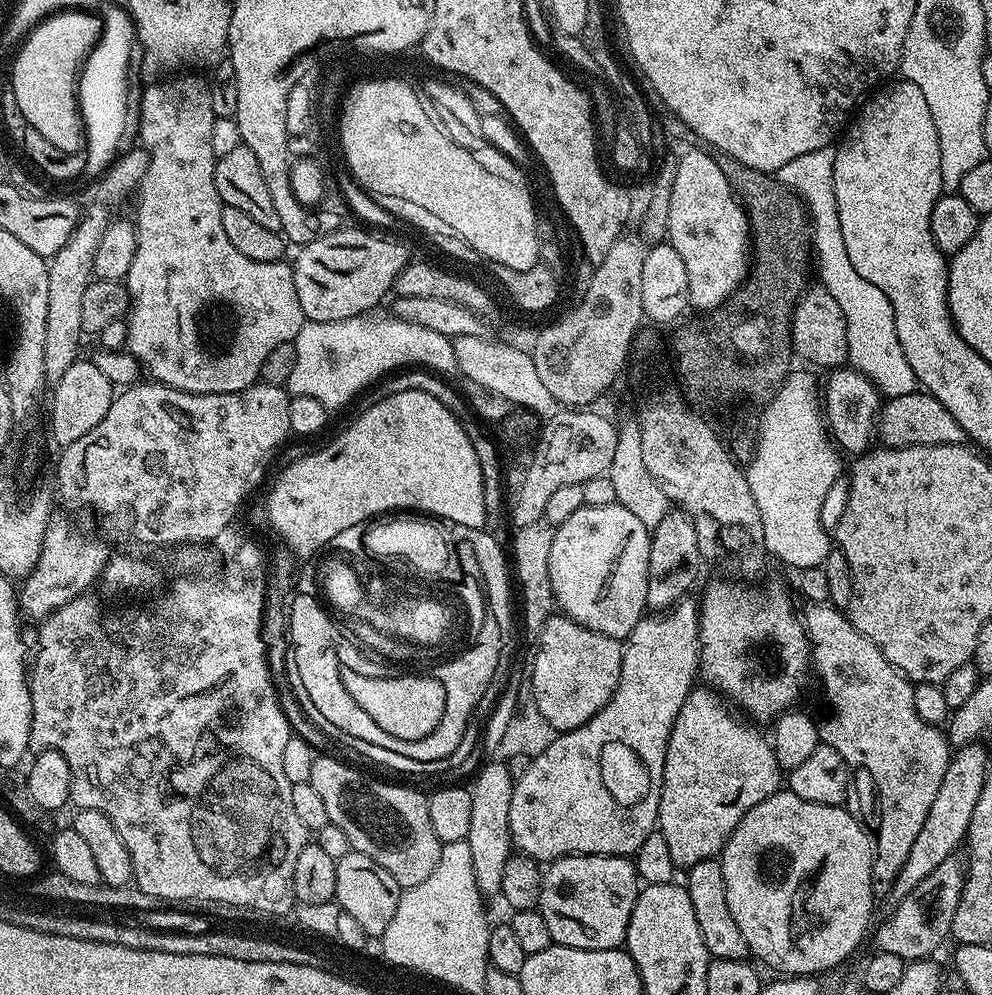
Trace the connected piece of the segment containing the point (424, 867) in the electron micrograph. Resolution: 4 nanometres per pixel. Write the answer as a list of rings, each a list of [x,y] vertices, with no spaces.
[[[332,754],[317,755],[310,770],[308,783],[318,790],[322,803],[326,805],[328,823],[346,834],[352,850],[366,854],[390,873],[390,878],[400,884],[401,889],[418,886],[438,866],[440,839],[430,826],[428,796],[403,788],[400,784],[383,784],[363,776],[356,768],[335,760]]]

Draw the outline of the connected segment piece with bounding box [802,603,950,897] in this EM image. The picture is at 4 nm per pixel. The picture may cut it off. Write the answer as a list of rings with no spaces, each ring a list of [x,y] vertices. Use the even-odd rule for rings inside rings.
[[[826,603],[811,605],[807,610],[809,612],[803,613],[802,619],[804,629],[808,631],[810,660],[814,665],[814,672],[816,668],[824,683],[824,696],[828,699],[824,713],[818,716],[820,739],[823,743],[834,746],[834,750],[842,754],[849,766],[854,800],[856,796],[860,803],[859,819],[874,833],[872,890],[877,897],[887,897],[902,870],[902,862],[906,862],[910,849],[926,822],[926,814],[930,814],[930,806],[938,795],[938,786],[942,786],[942,778],[946,778],[950,741],[941,729],[939,732],[934,725],[927,724],[920,717],[920,712],[916,709],[917,689],[913,681],[899,672],[884,657],[882,650],[878,650],[878,646],[874,646],[870,638],[866,638],[855,628],[841,609]]]

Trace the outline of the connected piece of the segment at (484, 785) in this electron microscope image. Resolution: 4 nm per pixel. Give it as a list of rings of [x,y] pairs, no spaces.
[[[492,762],[478,774],[471,787],[470,831],[467,842],[474,859],[475,881],[481,895],[499,895],[502,884],[502,870],[512,852],[509,834],[510,801],[513,798],[515,781],[510,775],[507,763]]]

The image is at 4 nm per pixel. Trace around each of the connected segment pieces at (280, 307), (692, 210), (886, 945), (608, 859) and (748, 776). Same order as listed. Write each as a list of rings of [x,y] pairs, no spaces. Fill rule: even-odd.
[[[180,74],[175,78],[164,78],[152,82],[143,89],[141,98],[139,143],[148,154],[148,169],[140,179],[138,191],[135,193],[136,216],[136,250],[134,262],[130,262],[130,270],[126,277],[130,311],[127,313],[128,326],[127,351],[149,372],[151,379],[157,384],[165,384],[167,388],[177,388],[183,392],[194,394],[222,394],[223,392],[241,392],[261,379],[260,371],[268,360],[268,355],[283,344],[291,345],[295,341],[298,330],[304,323],[304,311],[298,302],[298,290],[294,290],[292,264],[284,260],[274,262],[254,262],[254,258],[246,258],[226,238],[226,229],[222,226],[222,210],[225,205],[220,203],[220,195],[216,189],[216,162],[214,150],[210,150],[210,130],[214,130],[217,117],[212,109],[212,90],[207,79],[199,80],[196,74]]]
[[[685,151],[684,157],[676,160],[677,174],[674,177],[674,188],[671,191],[667,243],[682,257],[686,265],[688,279],[688,303],[701,313],[711,312],[726,298],[736,293],[736,289],[745,283],[750,271],[750,225],[748,214],[743,204],[736,199],[730,182],[726,182],[726,174],[718,170],[718,162],[707,151]]]
[[[954,854],[950,858],[946,858],[946,862],[942,862],[942,866],[938,866],[938,870],[934,870],[934,874],[930,874],[930,878],[922,878],[922,882],[918,882],[918,886],[914,886],[914,890],[910,890],[910,894],[906,894],[906,898],[898,901],[892,917],[877,930],[875,947],[886,954],[898,954],[898,958],[902,958],[906,962],[915,962],[931,957],[932,951],[944,939],[946,941],[949,939],[954,922],[954,910],[958,908],[960,895],[964,889],[965,871],[965,861],[961,857],[959,860],[959,855]]]
[[[562,856],[547,865],[538,910],[550,926],[552,943],[582,950],[610,950],[627,941],[630,914],[642,881],[627,856]]]
[[[696,686],[684,699],[682,710],[674,722],[664,759],[658,831],[666,838],[670,858],[674,858],[677,869],[687,870],[698,862],[719,857],[730,834],[738,826],[738,822],[742,822],[744,815],[758,806],[758,802],[773,796],[781,787],[782,770],[776,761],[769,737],[765,733],[763,736],[758,729],[751,728],[756,726],[747,719],[744,721],[739,718],[744,719],[715,691],[706,686]]]

